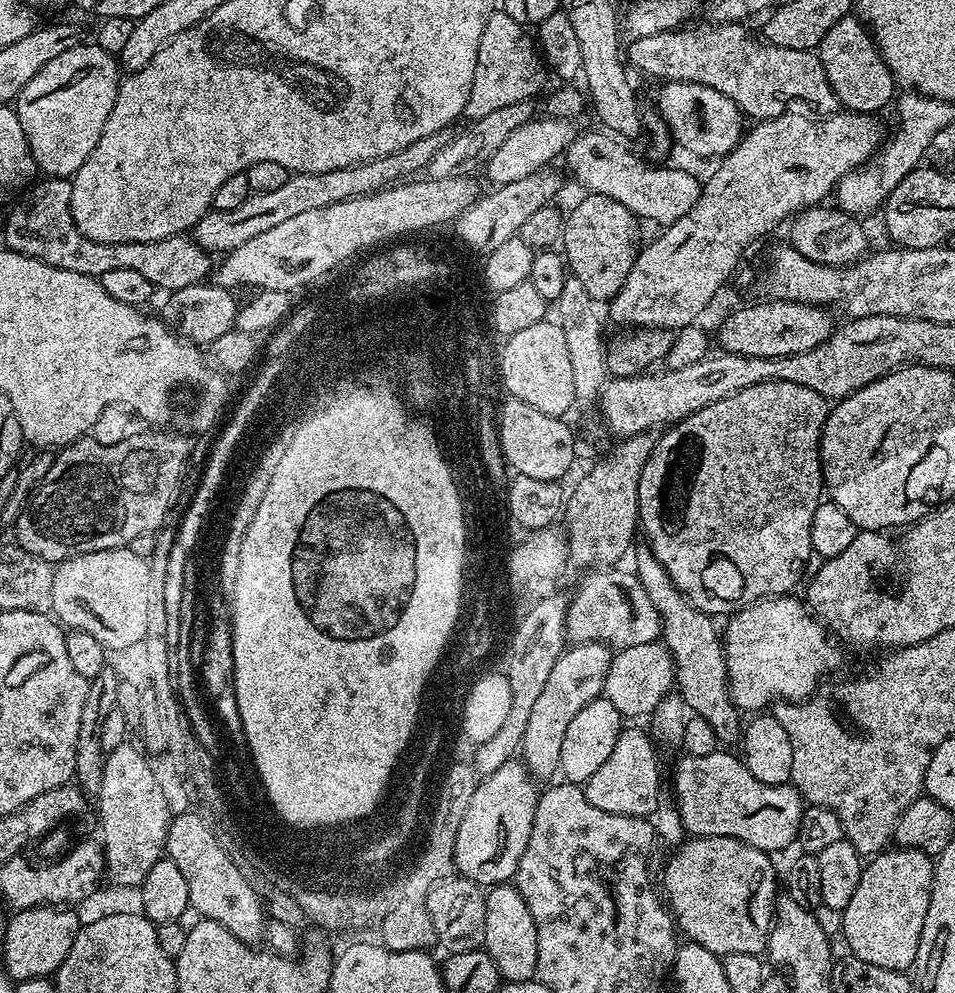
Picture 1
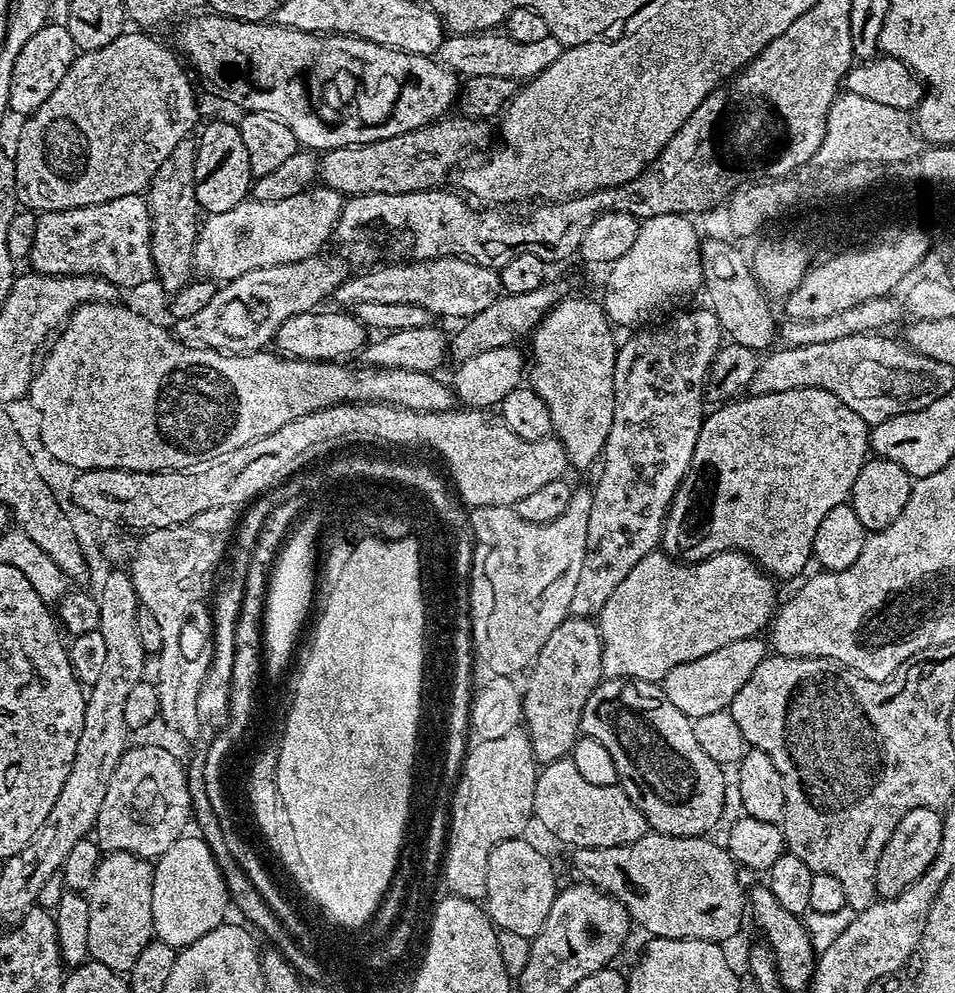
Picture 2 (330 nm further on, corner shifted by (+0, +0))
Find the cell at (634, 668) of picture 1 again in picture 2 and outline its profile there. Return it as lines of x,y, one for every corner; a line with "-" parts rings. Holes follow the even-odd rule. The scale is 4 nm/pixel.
749,638
730,642
730,646
722,646
722,650
702,654
702,658
694,662
676,664
674,670
670,670
663,678
664,696
670,698
670,702
674,702
674,706
678,706
678,710
682,710
682,714
692,720
725,711
731,705
734,694
738,694
738,690
746,686
746,678
754,674
758,662
764,660
766,644
762,641
760,638

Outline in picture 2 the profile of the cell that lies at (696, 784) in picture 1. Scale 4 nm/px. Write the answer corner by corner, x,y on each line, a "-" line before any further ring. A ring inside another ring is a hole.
620,678
601,679
600,685
590,694
580,719
581,733
595,740
600,740
602,746
606,746
606,750
610,750
610,758
614,758
619,787
624,789
630,802
634,802
634,806
638,806
638,810
646,818
649,829
667,836
702,836
711,833
711,828
719,822
720,815
724,812
725,769
716,764
715,760
710,758
701,746
698,746
698,741
694,738
692,723
693,721
686,714
682,714
682,710
678,710
678,706
674,706
674,702
670,702
670,698
664,696
664,689
659,683
650,680
623,680

